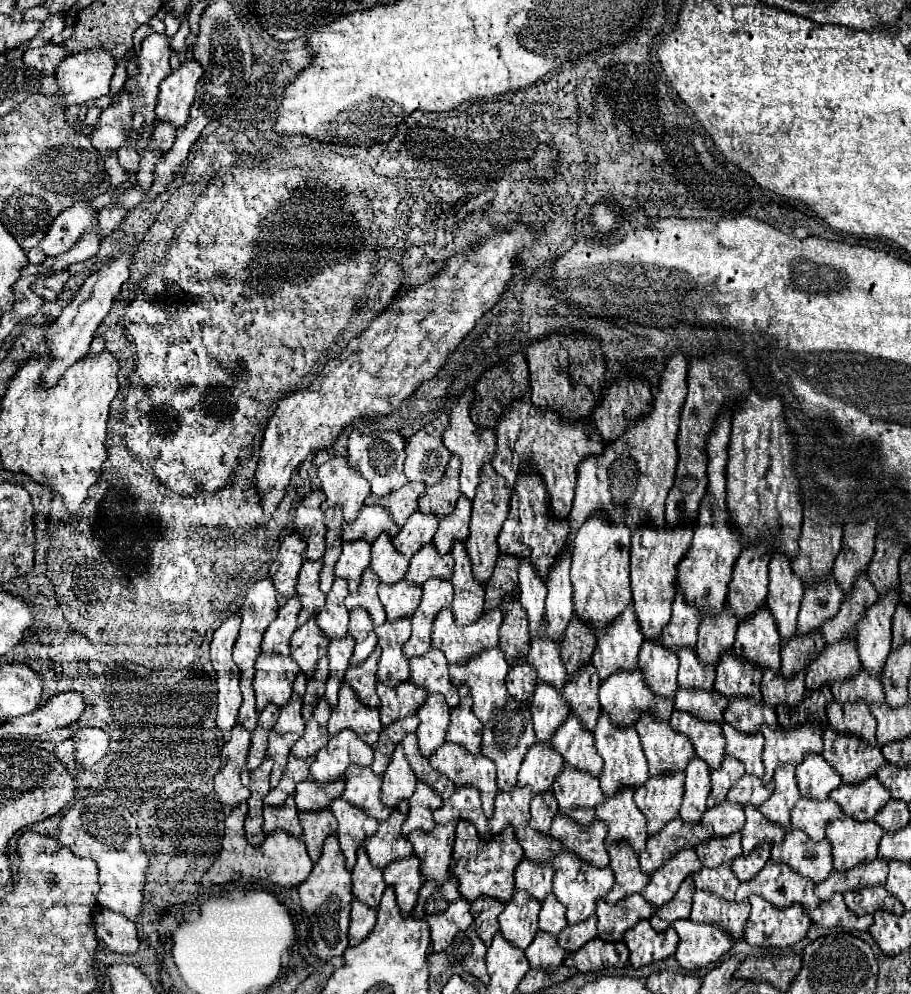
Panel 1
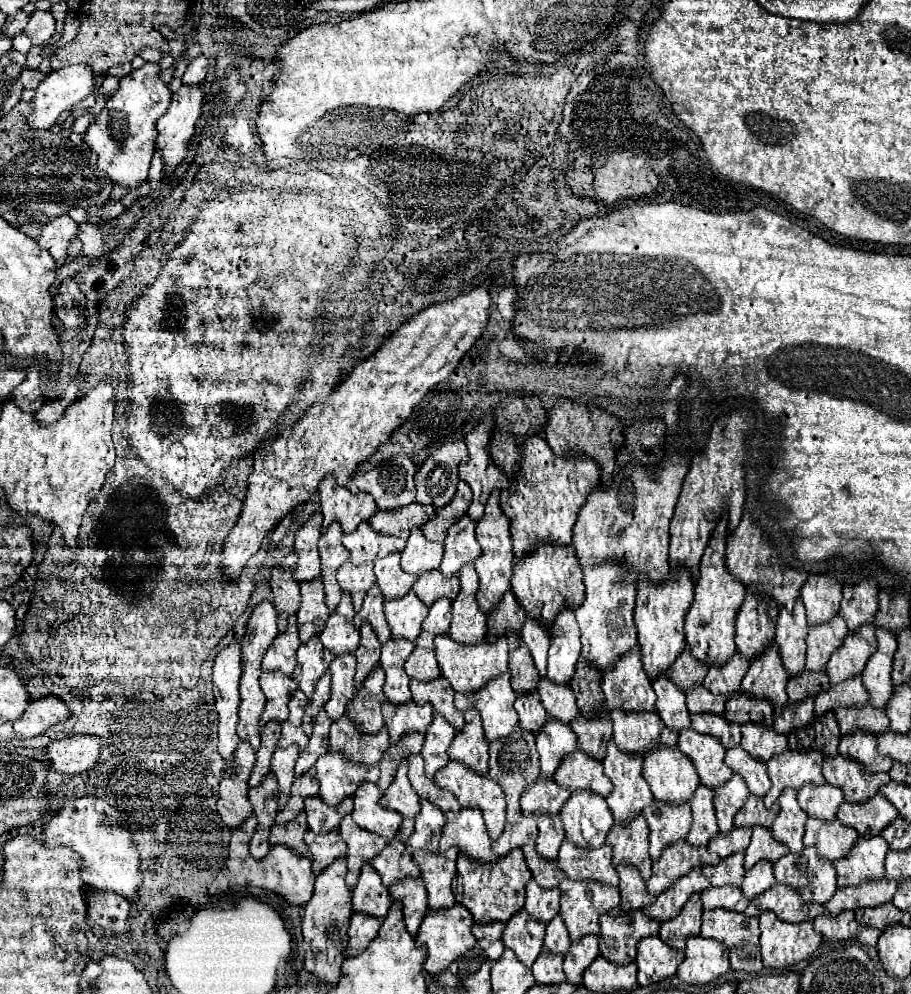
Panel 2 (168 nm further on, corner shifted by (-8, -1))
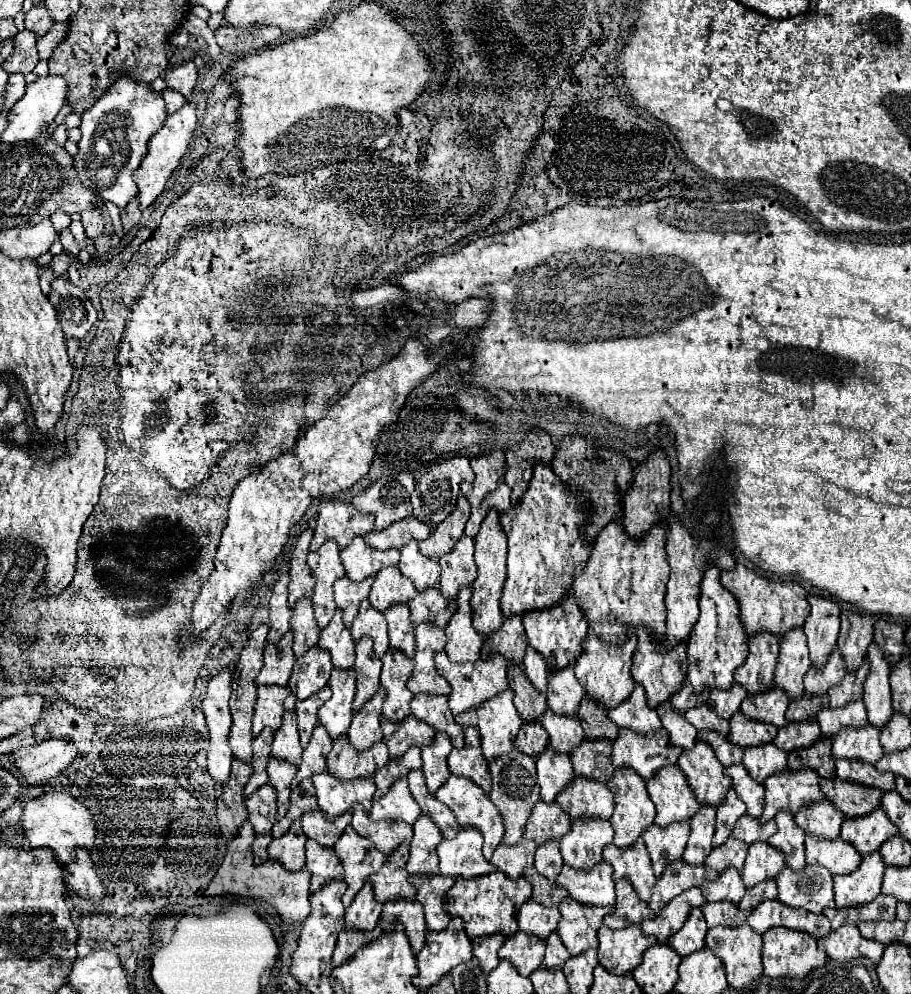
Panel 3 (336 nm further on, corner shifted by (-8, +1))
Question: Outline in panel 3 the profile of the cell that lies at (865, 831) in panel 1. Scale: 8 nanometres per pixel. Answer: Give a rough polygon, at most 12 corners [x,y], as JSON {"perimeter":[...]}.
{"perimeter":[[881,852],[853,874],[833,876],[835,904],[859,906],[881,892]]}

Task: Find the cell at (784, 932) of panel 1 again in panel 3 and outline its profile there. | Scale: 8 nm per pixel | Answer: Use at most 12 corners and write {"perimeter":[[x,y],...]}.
{"perimeter":[[763,934],[763,974],[803,978],[825,964],[811,934]]}

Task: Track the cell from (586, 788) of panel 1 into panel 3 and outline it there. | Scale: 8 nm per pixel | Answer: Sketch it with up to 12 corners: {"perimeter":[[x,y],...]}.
{"perimeter":[[577,818],[561,838],[563,862],[591,868],[613,842],[609,820]]}

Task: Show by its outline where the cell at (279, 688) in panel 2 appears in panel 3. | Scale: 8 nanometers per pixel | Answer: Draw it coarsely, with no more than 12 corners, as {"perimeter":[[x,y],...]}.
{"perimeter":[[257,686],[253,734],[277,730],[297,698],[287,686]]}

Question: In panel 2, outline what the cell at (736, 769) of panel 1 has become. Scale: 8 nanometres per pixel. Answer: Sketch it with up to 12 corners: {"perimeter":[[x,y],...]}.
{"perimeter":[[737,774],[715,790],[713,802],[723,836],[745,806],[749,790]]}

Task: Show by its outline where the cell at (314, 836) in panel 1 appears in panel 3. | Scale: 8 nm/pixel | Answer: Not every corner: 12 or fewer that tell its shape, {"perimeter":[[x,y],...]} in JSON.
{"perimeter":[[307,840],[311,892],[329,880],[343,880],[333,848]]}

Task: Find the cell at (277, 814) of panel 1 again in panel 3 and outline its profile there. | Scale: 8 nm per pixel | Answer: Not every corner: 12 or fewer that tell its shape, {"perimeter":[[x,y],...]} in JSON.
{"perimeter":[[305,834],[273,838],[269,856],[287,870],[305,866]]}

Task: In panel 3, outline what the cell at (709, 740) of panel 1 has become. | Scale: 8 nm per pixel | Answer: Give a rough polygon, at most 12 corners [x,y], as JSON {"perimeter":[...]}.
{"perimeter":[[709,744],[677,764],[701,804],[719,806],[731,782]]}

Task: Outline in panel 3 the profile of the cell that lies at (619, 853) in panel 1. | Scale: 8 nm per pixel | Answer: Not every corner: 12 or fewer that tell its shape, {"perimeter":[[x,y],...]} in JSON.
{"perimeter":[[617,882],[615,914],[629,924],[653,916],[637,892]]}

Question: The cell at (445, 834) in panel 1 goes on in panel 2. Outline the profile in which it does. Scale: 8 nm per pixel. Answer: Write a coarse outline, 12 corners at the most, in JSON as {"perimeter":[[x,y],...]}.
{"perimeter":[[457,848],[415,852],[429,910],[455,904]]}

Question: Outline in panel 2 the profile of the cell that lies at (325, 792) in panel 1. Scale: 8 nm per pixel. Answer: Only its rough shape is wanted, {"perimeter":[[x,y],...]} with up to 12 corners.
{"perimeter":[[319,796],[305,800],[307,826],[315,834],[337,830],[353,800],[327,806]]}

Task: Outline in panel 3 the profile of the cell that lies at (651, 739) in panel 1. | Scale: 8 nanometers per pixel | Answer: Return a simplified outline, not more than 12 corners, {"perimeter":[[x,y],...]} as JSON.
{"perimeter":[[677,764],[657,770],[647,790],[659,826],[699,808]]}

